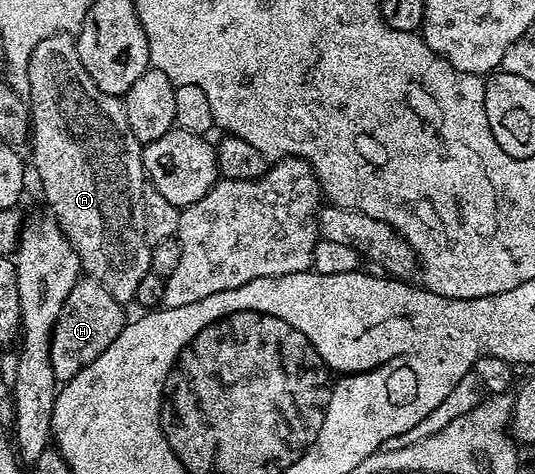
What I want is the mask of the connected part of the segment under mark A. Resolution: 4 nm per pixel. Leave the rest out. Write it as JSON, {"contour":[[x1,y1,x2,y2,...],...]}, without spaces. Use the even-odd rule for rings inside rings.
{"contour":[[70,34,50,35,41,40,37,49,33,49,33,53,29,57,25,78,27,78,28,91,26,91,26,94,29,96,29,106,31,108,31,130,29,132,31,159,35,162,35,171,39,174,39,183,43,186,43,195,47,198,48,205,51,206,50,214,59,223,64,234,67,235,67,239,76,251,77,257,80,258,82,270,90,278,97,280,120,305,127,305,127,302,130,304,137,293,137,285,141,285,141,277,147,275,147,272,151,270,151,247,145,237,145,225,141,213,145,186,144,144,139,143,137,137,133,137,133,129,129,129,129,121,125,117,122,98,109,93,101,93,101,89,97,89,93,77,89,77,89,73,85,73,85,65,81,65,81,57,75,48,75,39]]}

